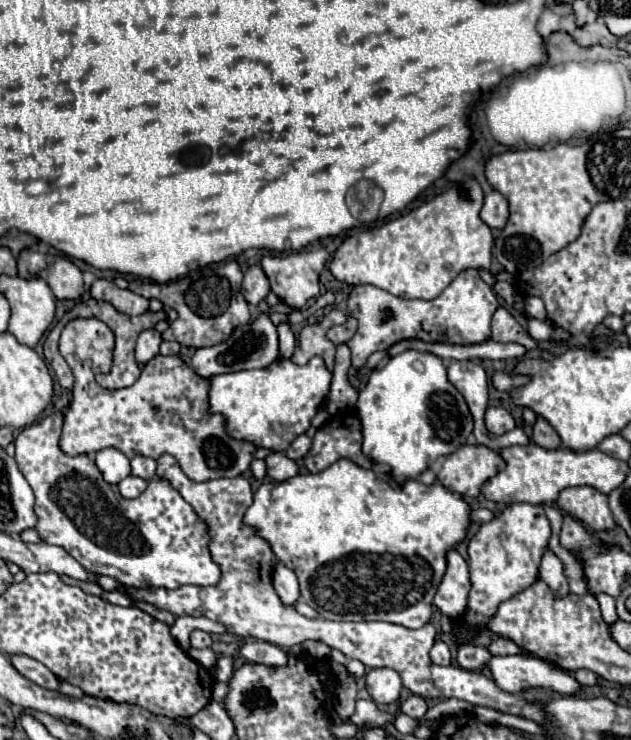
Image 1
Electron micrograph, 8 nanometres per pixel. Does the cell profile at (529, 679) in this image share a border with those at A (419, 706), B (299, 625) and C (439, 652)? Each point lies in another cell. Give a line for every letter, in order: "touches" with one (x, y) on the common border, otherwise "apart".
A: apart
B: touches (506, 690)
C: apart

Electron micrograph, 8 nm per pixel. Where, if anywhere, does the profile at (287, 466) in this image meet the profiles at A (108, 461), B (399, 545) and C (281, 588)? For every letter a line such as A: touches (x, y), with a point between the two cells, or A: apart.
A: apart
B: touches (283, 480)
C: apart

